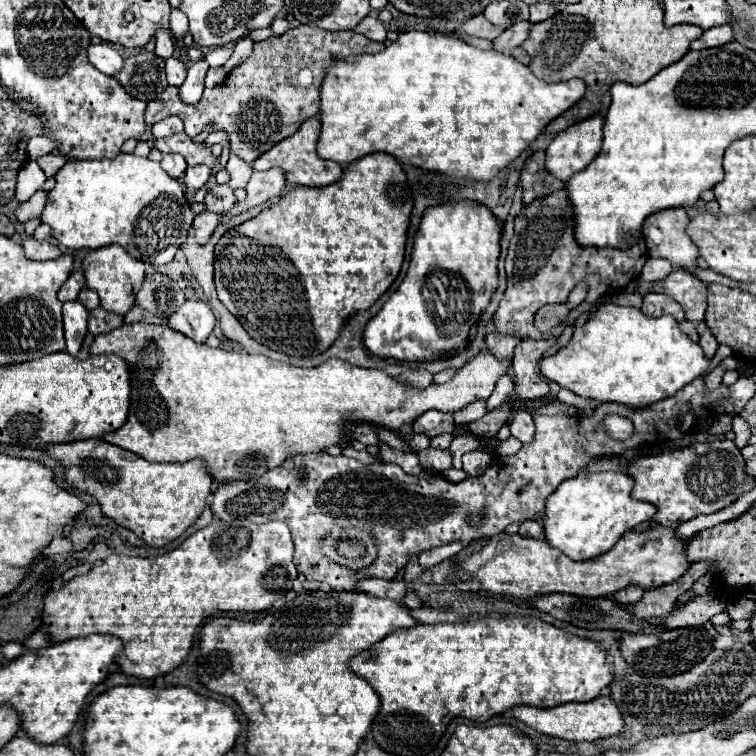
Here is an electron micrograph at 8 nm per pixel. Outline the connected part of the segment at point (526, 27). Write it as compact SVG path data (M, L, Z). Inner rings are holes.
M518 22L516 26L512 26L506 32L502 32L496 40L492 40L494 50L508 52L508 50L520 46L528 38L528 32L530 32L530 22Z

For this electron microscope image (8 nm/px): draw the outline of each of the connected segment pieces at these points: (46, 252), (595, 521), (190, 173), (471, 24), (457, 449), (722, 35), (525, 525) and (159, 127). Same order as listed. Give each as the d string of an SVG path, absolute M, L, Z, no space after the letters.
M26 238L24 242L24 252L30 260L52 260L52 258L58 258L62 252L58 246L54 244L48 244L48 242L40 242L36 238Z
M624 472L578 474L564 480L550 494L550 500L546 500L546 516L542 520L546 542L576 562L608 552L624 532L636 528L644 520L650 520L656 512L652 504L630 496L632 486L634 480Z
M204 164L202 166L190 166L186 168L186 174L184 174L184 182L190 190L200 190L210 178L210 168L206 168Z
M482 14L470 18L464 22L464 26L460 26L456 32L460 34L470 34L470 36L478 36L478 38L486 38L490 40L490 36L498 36L502 32L502 28L490 24Z
M458 436L452 440L450 444L450 450L452 450L452 456L454 456L454 466L458 466L458 460L464 452L470 452L470 450L476 450L480 448L480 440L476 436Z
M724 24L724 26L718 26L718 28L704 30L704 34L690 44L690 50L706 50L706 48L722 46L722 44L732 42L732 40L734 40L732 28L728 24Z
M526 520L520 524L518 530L520 536L530 536L530 538L542 538L542 522L538 520Z
M168 116L168 118L164 118L164 120L160 120L152 126L152 136L154 138L164 138L164 136L170 136L170 134L182 132L182 130L184 130L182 120L178 116Z

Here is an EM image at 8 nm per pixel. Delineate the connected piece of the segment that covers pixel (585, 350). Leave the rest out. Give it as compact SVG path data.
M608 302L598 306L596 314L574 330L572 340L564 348L542 358L540 372L560 388L582 398L626 406L652 406L702 376L710 364L702 348L680 332L672 316L650 318L636 308Z

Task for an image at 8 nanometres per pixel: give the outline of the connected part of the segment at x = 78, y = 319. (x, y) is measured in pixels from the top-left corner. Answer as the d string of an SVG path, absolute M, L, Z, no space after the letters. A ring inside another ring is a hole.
M66 302L64 304L64 334L66 334L66 350L76 356L80 346L82 346L82 340L88 332L86 328L86 322L88 322L88 310L78 302Z

